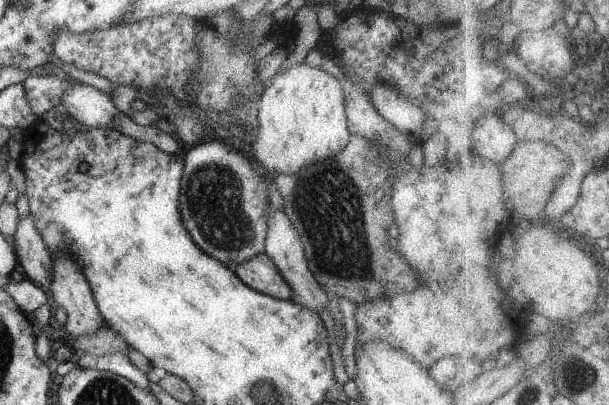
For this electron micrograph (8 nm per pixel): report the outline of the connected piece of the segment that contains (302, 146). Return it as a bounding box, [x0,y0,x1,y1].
[252,61,351,175]

